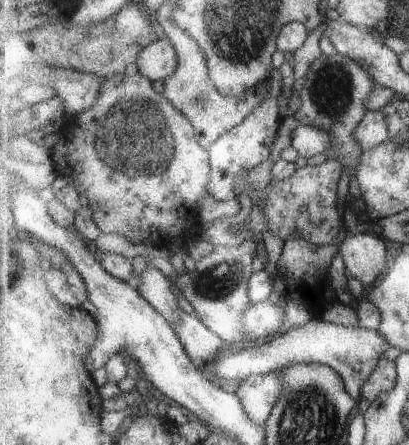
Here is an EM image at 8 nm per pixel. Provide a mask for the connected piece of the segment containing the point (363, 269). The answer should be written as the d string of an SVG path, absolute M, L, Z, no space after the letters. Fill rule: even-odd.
M347 234L340 244L339 254L344 262L345 274L361 282L368 291L387 266L389 246L384 237Z

